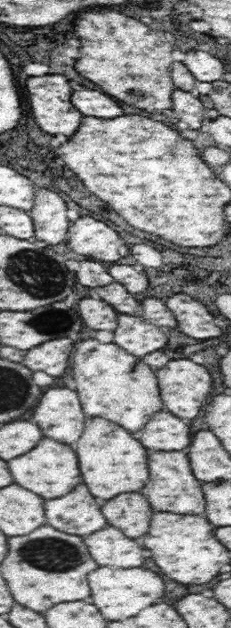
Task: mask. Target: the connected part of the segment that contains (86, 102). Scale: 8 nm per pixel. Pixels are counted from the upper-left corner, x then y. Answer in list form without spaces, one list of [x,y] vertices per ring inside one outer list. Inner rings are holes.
[[[83,89],[83,91],[75,91],[71,97],[73,105],[87,117],[101,117],[101,119],[113,119],[123,115],[121,107],[117,101],[113,101],[109,95],[99,93],[99,91],[91,91],[91,89]]]

